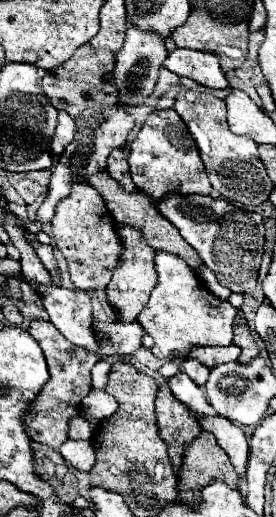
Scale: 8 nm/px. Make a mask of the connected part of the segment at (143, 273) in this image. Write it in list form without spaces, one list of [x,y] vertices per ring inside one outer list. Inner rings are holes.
[[[116,226],[116,234],[124,240],[124,252],[120,252],[120,268],[112,272],[112,280],[106,288],[110,304],[120,312],[122,322],[134,322],[140,310],[148,304],[150,292],[156,286],[156,270],[154,270],[154,248],[148,246],[142,232],[136,232],[132,226]]]

